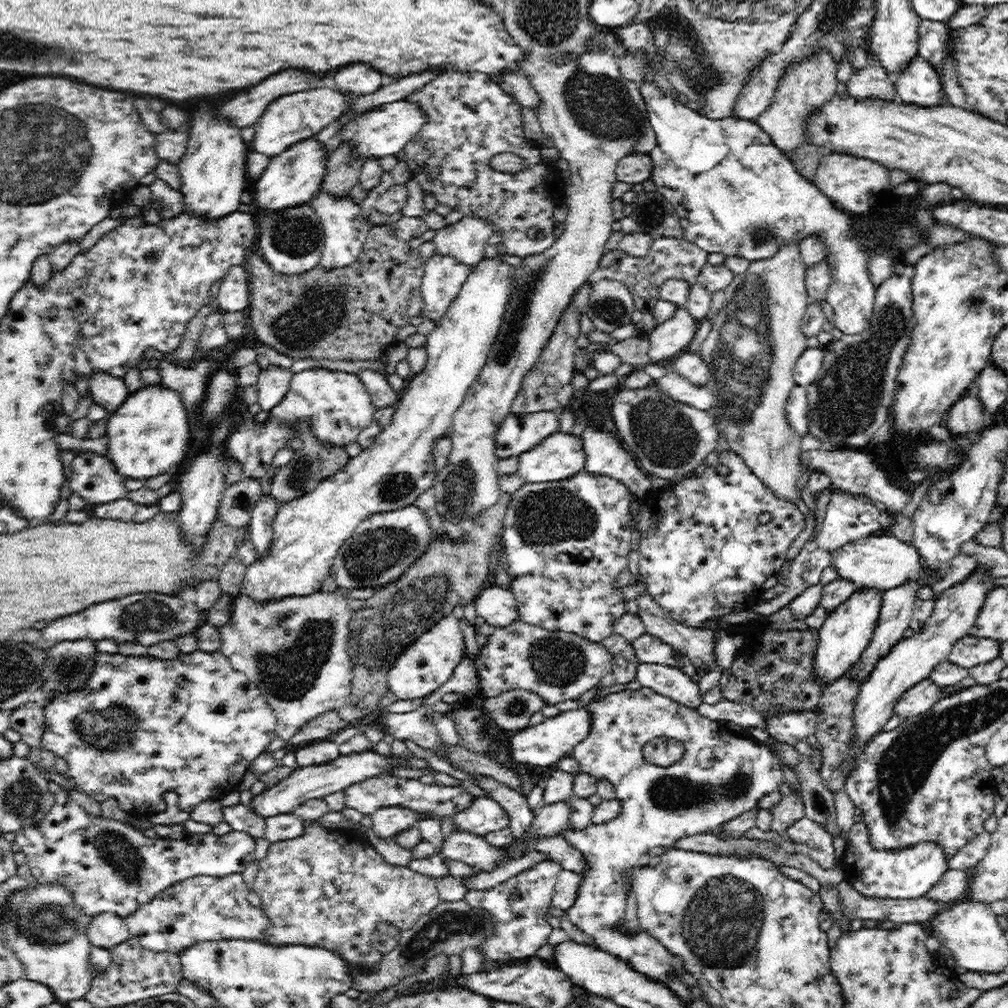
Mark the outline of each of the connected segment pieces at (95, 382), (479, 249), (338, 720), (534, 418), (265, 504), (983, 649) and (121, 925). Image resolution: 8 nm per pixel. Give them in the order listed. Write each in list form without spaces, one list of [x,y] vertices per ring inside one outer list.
[[[96,371],[89,376],[89,392],[93,402],[103,406],[109,414],[120,408],[130,394],[124,378],[106,371]]]
[[[465,216],[455,224],[437,229],[433,237],[437,252],[455,258],[460,264],[474,267],[484,259],[493,228],[485,218]]]
[[[326,711],[320,714],[319,717],[314,718],[307,724],[304,724],[294,737],[290,738],[287,742],[291,744],[314,743],[322,740],[331,739],[336,734],[344,729],[348,724],[340,715],[338,711]]]
[[[560,410],[506,415],[495,430],[496,456],[518,456],[532,450],[544,438],[560,433],[559,415]]]
[[[260,496],[256,508],[252,512],[248,536],[257,553],[257,558],[264,558],[269,553],[273,537],[272,522],[277,516],[278,502],[276,498]]]
[[[966,635],[955,642],[949,652],[948,661],[966,669],[990,662],[990,660],[1000,657],[1000,643],[998,642],[999,640],[993,638]]]
[[[112,914],[93,916],[86,932],[94,946],[106,949],[112,949],[131,937],[125,918]]]

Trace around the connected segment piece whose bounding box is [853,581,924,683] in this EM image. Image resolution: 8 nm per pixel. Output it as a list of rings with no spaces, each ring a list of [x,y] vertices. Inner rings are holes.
[[[906,582],[903,586],[898,586],[896,589],[886,590],[882,592],[881,612],[877,628],[874,631],[872,640],[861,654],[860,660],[853,666],[853,676],[857,682],[864,682],[874,666],[878,664],[878,660],[888,656],[892,652],[892,648],[904,639],[904,631],[910,627],[913,616],[913,606],[917,601],[916,591],[923,587],[921,582]]]

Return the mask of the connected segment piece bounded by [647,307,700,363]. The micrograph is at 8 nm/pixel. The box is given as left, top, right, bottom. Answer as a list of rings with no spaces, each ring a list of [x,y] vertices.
[[[678,307],[676,314],[670,320],[658,324],[647,336],[648,352],[652,362],[672,359],[684,353],[694,340],[694,333],[699,325],[699,320],[683,307]]]

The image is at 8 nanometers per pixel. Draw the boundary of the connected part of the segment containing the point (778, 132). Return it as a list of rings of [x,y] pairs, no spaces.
[[[819,50],[816,54],[808,54],[806,58],[801,59],[798,64],[792,64],[785,70],[775,90],[772,104],[755,121],[771,136],[775,146],[790,158],[794,150],[807,143],[805,131],[807,118],[831,98],[838,84],[836,73],[839,64],[827,50]]]

